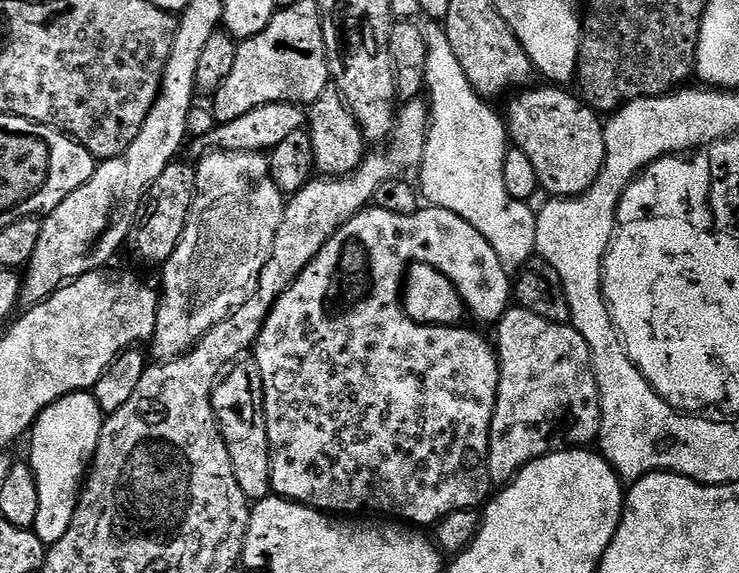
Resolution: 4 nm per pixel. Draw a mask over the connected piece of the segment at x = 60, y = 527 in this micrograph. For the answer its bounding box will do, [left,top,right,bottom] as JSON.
[30,391,105,546]

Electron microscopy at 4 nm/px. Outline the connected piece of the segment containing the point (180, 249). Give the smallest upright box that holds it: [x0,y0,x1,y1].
[150,150,286,362]

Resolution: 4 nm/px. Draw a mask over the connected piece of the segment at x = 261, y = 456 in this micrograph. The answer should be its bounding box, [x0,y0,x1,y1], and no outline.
[212,362,273,502]

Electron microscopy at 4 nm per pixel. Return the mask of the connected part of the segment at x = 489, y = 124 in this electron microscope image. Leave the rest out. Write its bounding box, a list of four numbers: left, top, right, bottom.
[418,22,538,274]

